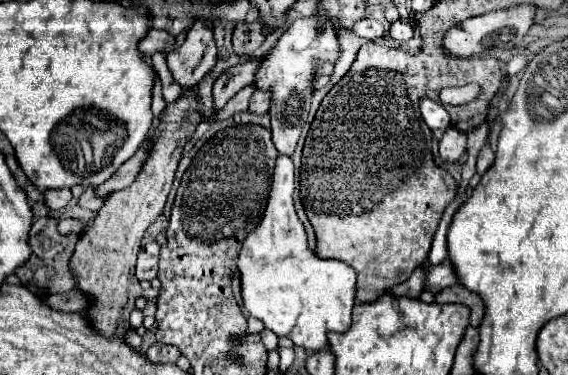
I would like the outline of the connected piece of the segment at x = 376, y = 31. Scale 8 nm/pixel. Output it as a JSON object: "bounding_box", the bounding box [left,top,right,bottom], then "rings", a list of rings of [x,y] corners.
{"bounding_box":[353,19,385,39],"rings":[[[359,19],[355,25],[353,25],[353,31],[357,33],[357,35],[361,35],[361,37],[367,37],[367,39],[379,39],[379,37],[383,37],[383,33],[385,33],[385,27],[379,23],[379,21],[375,21],[375,19]]]}

